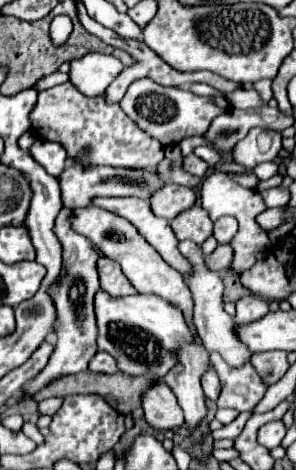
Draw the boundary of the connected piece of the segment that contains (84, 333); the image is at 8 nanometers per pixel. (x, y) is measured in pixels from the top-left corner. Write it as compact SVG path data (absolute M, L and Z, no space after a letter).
M61 209L61 213L55 219L55 227L53 227L53 231L61 243L61 249L63 249L61 277L57 279L57 283L53 283L49 287L49 297L55 303L57 321L59 321L59 329L57 329L59 339L57 339L55 351L53 351L47 367L21 389L19 401L23 401L25 397L33 397L43 387L57 381L59 377L85 371L89 365L89 359L97 351L97 343L95 343L97 325L95 325L95 313L93 313L93 297L95 297L95 291L99 289L99 277L97 277L99 253L89 245L89 241L85 241L85 237L81 237L79 233L73 233L69 229L69 221L65 221L65 213L69 213L69 209Z

